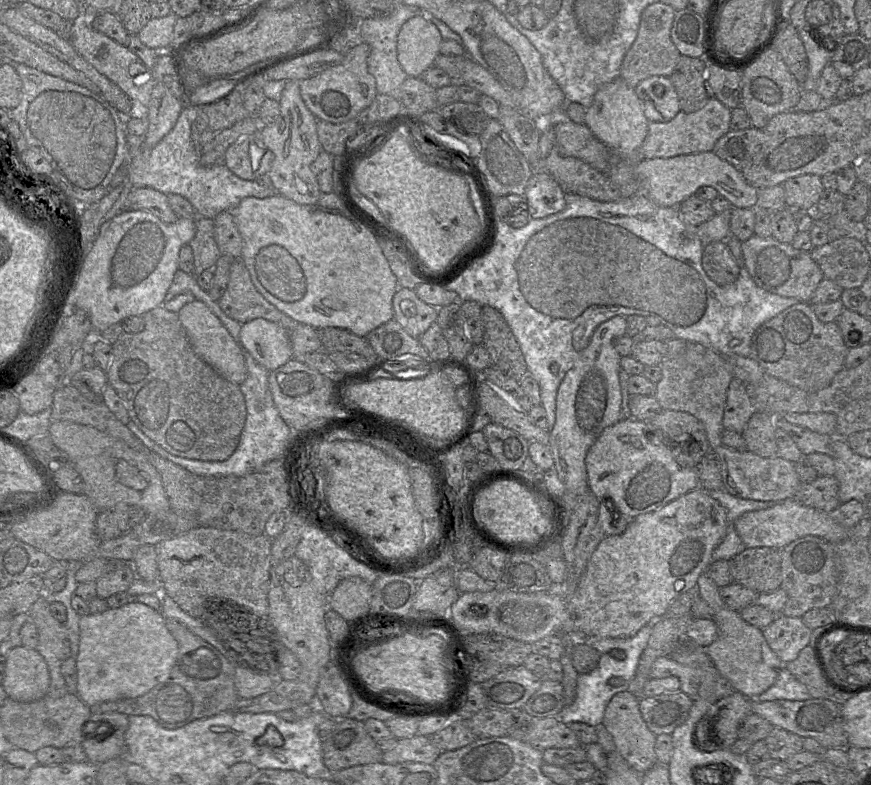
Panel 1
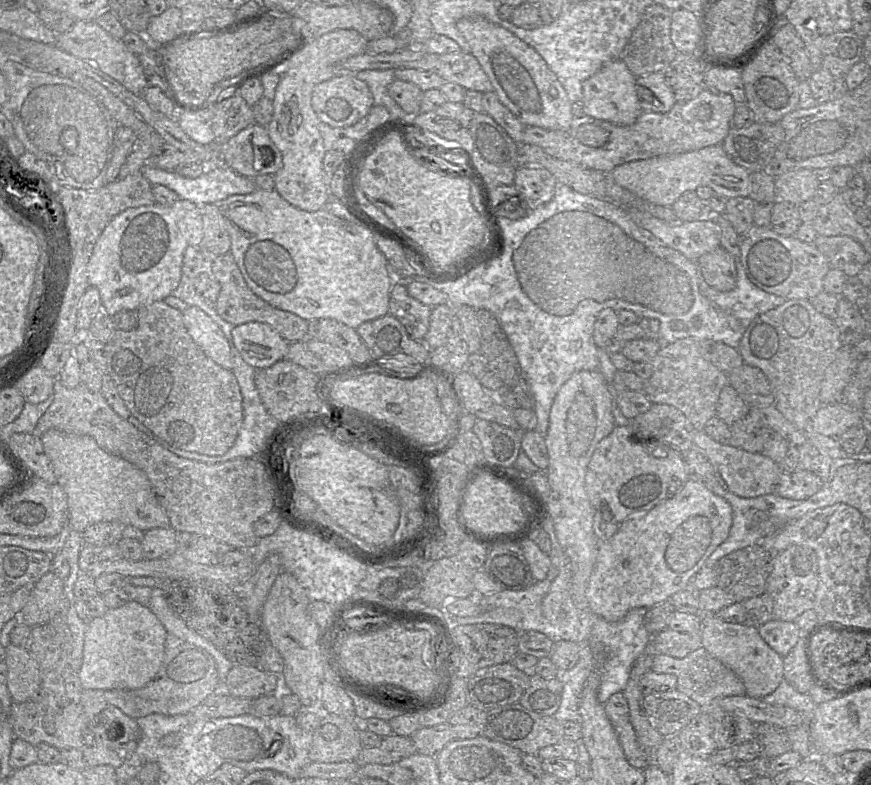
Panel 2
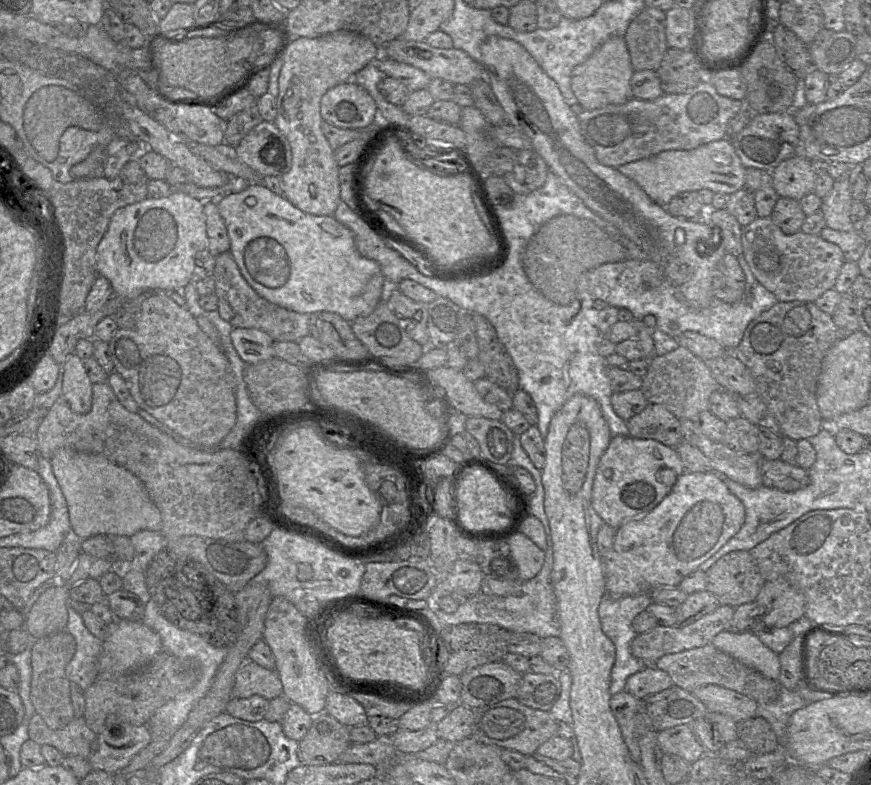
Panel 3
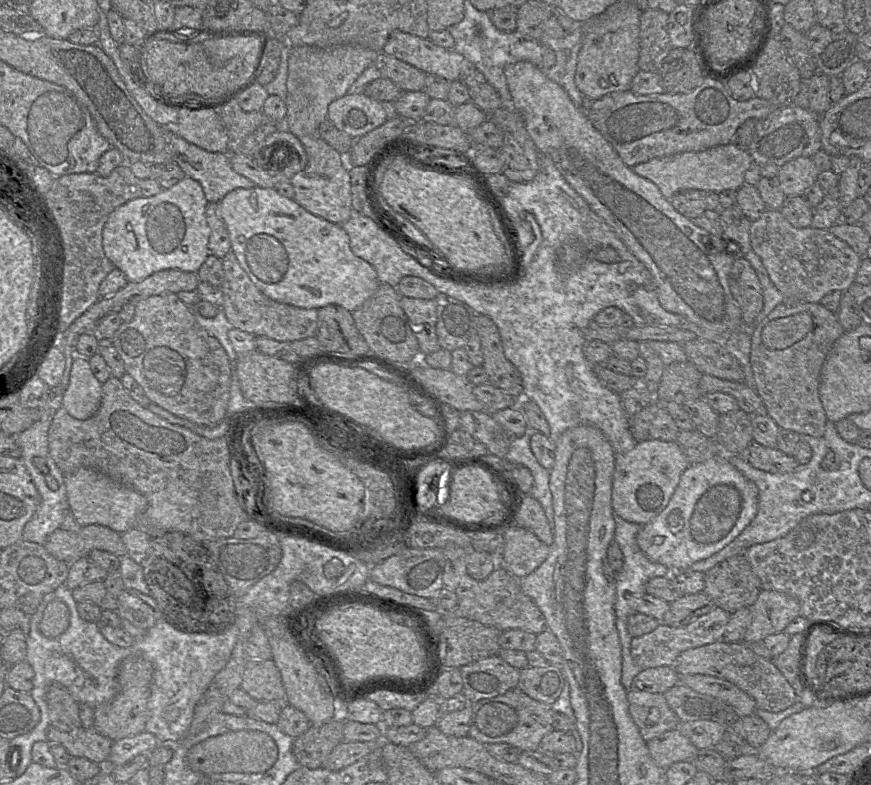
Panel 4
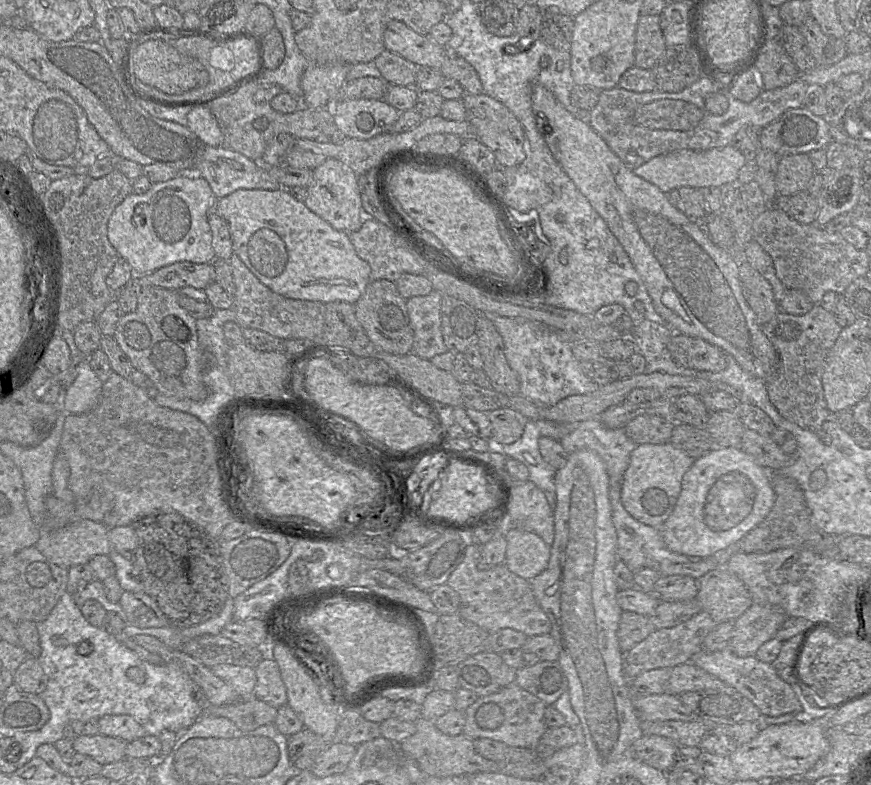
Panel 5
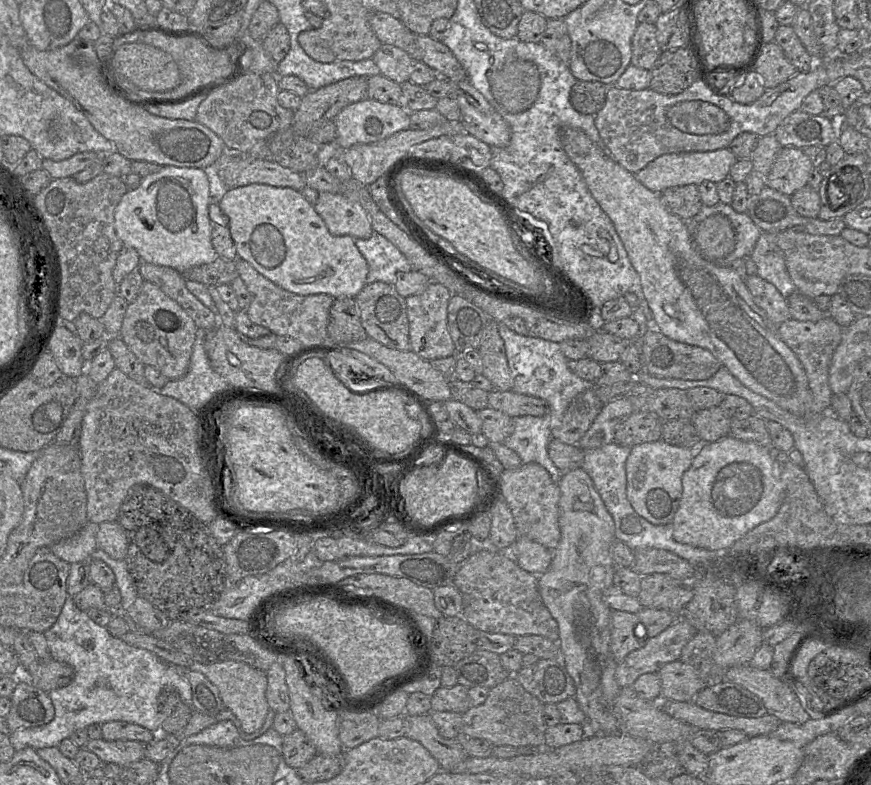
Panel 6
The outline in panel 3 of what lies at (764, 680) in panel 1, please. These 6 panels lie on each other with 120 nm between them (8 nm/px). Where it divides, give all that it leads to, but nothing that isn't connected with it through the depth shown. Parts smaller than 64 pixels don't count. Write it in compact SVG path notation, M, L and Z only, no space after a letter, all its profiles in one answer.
M728 629L718 633L711 644L763 676L778 680L780 675L779 655L762 643L757 633L735 632Z

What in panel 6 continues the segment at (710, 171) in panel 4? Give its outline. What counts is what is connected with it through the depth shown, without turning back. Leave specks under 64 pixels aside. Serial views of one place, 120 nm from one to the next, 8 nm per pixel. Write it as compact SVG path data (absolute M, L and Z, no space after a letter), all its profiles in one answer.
M726 147L704 152L680 152L664 154L634 174L635 178L649 190L661 193L665 189L683 185L699 185L702 182L718 183L729 177L736 156Z

